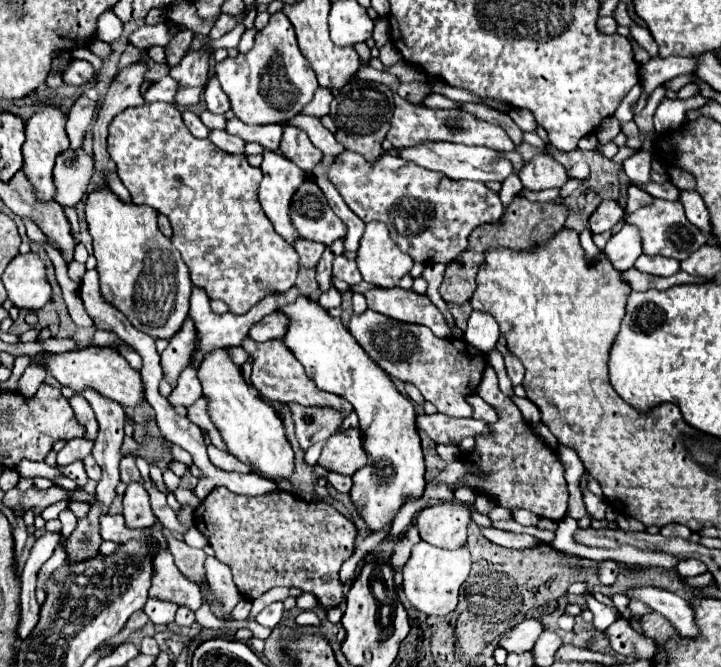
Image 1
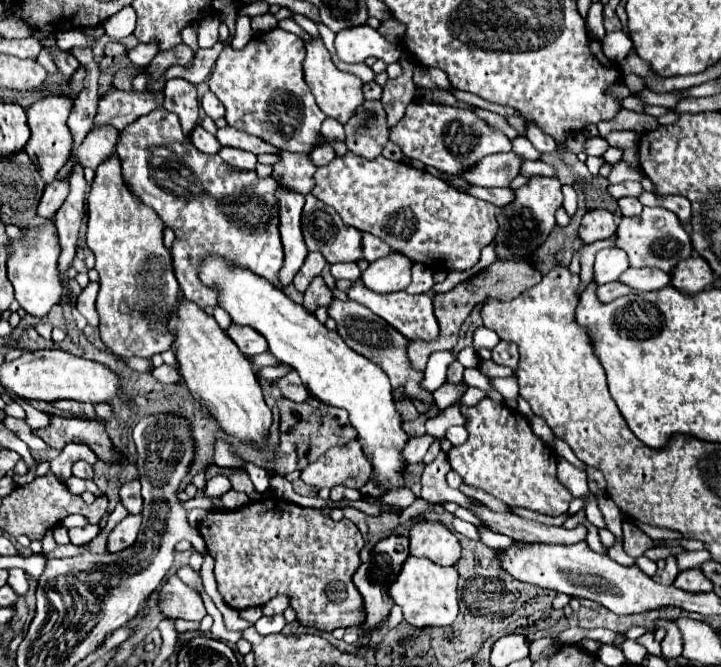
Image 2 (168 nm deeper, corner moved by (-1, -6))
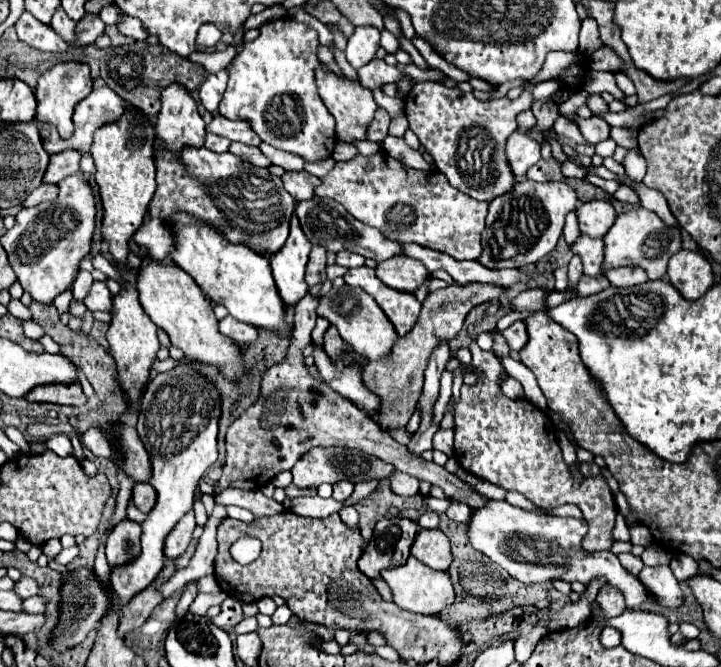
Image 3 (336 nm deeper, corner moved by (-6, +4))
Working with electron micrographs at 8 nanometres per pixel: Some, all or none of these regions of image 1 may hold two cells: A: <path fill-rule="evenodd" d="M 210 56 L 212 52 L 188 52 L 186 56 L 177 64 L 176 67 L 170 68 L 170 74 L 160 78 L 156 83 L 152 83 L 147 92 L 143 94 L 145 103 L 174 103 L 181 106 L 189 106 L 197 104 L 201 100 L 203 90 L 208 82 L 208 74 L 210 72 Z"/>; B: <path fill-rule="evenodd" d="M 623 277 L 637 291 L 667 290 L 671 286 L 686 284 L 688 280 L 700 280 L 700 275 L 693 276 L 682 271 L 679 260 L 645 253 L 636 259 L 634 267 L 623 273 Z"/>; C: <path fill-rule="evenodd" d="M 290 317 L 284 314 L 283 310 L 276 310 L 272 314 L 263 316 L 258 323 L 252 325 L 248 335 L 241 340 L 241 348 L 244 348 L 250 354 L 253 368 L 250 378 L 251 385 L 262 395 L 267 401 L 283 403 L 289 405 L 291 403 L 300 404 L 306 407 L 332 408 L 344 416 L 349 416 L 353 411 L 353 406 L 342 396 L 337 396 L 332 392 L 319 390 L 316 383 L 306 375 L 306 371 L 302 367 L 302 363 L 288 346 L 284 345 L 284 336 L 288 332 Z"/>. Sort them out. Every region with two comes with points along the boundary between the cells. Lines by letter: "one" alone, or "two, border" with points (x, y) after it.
A: two, border (168, 75), (179, 84), (178, 91), (175, 94), (175, 101)
B: two, border (634, 267), (647, 274), (660, 276), (668, 276), (681, 269)
C: two, border (248, 335), (257, 341), (272, 338), (282, 339)

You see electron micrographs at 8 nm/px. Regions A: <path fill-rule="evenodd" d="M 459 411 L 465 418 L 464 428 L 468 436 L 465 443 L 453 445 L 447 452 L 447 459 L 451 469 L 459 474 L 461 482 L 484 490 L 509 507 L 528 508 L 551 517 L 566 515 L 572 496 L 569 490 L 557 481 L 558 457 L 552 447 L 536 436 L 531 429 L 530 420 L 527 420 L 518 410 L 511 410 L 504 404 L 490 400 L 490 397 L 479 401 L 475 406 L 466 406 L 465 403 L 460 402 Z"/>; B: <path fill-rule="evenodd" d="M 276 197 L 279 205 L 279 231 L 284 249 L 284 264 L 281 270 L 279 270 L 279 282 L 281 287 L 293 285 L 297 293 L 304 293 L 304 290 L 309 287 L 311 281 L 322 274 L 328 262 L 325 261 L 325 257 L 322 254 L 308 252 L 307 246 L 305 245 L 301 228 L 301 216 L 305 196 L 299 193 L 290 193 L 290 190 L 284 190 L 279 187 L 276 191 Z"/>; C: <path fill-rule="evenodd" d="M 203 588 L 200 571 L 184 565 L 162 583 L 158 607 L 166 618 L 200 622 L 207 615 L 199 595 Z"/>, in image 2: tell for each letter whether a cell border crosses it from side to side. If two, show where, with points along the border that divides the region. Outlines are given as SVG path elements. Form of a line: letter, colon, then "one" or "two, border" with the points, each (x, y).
A: one
B: two, border (308, 252), (302, 265), (296, 272), (292, 284)
C: two, border (173, 575), (179, 577), (198, 591)

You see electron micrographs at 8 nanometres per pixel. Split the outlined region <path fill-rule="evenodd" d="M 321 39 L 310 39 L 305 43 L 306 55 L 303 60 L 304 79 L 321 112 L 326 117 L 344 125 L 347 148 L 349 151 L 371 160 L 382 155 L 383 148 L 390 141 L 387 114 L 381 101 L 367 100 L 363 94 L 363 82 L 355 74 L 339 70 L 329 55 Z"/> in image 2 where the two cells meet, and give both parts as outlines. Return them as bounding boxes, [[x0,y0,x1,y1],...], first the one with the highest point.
[[302,38,366,125],[344,101,390,160]]

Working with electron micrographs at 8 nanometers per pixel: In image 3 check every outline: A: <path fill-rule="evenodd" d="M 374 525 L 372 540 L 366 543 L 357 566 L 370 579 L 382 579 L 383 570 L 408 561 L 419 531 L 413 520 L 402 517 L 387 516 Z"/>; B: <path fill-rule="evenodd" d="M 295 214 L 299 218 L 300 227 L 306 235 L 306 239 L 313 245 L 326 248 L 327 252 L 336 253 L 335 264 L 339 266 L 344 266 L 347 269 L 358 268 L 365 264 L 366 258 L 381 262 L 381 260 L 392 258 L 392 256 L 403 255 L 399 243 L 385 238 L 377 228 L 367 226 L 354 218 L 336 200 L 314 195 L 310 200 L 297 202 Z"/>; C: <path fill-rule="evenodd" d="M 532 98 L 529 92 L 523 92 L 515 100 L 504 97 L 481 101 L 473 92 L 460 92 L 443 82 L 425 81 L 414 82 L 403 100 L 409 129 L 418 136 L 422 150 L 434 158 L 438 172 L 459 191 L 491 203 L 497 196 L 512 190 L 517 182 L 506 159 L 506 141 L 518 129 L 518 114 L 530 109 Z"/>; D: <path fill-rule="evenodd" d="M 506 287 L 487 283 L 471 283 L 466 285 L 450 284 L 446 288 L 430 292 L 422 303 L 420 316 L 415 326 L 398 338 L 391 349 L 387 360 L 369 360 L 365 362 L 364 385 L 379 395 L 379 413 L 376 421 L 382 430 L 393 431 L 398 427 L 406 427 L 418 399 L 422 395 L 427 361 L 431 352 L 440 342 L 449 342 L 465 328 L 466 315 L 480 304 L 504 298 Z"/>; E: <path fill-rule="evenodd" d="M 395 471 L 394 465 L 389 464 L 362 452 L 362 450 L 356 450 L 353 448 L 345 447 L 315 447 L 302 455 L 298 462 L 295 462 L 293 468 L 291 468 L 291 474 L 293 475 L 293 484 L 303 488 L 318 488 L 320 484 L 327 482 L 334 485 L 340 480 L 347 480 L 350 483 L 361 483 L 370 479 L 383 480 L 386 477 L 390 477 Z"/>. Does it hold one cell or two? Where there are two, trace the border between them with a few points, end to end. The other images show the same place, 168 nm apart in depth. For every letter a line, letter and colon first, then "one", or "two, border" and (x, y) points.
A: one
B: two, border (336, 253), (346, 250), (362, 255), (365, 258)
C: one
D: one
E: one

